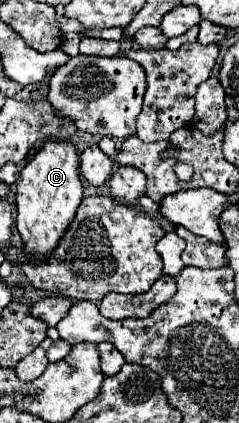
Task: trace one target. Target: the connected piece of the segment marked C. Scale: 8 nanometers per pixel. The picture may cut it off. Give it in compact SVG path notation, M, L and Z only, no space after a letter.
M46 141L42 149L24 165L16 185L16 225L24 241L24 249L42 261L54 245L58 245L62 233L66 233L74 213L82 201L80 181L80 157L72 141Z

